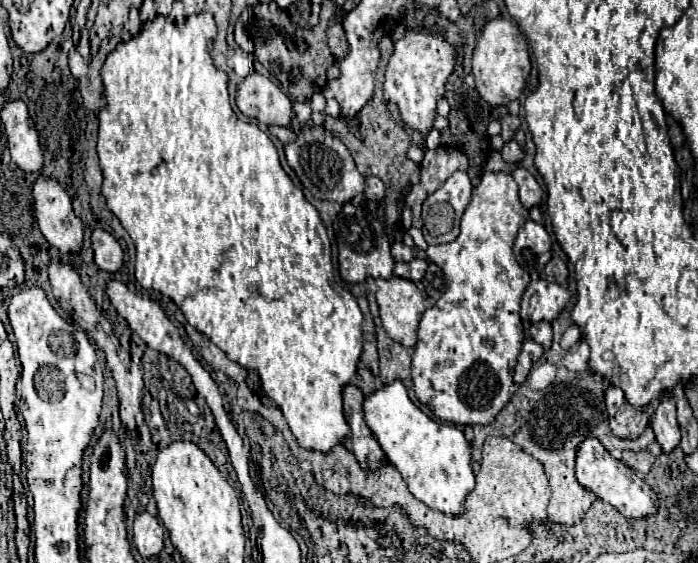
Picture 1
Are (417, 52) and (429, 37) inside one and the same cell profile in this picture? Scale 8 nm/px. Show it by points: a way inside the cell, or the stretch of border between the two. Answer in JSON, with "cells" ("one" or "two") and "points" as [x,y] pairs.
{"cells":"one","points":[[421,44]]}

